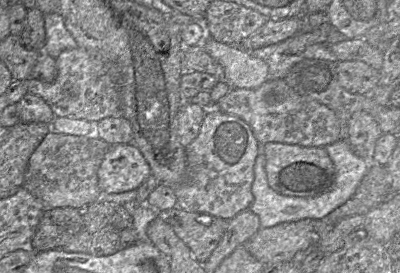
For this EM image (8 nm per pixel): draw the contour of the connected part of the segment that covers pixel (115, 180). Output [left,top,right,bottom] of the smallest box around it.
[98,144,151,193]

